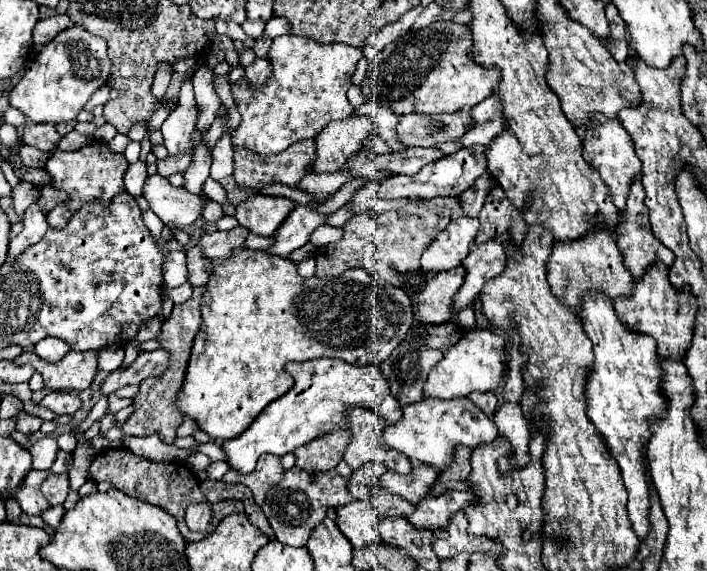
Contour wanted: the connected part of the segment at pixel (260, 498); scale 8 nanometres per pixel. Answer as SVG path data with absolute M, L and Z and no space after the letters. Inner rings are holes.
M262 454L258 458L258 466L250 474L240 474L240 472L234 472L234 468L230 468L222 480L230 484L248 486L254 494L256 504L262 504L266 498L266 492L282 480L282 474L284 470L280 466L280 458L274 454Z

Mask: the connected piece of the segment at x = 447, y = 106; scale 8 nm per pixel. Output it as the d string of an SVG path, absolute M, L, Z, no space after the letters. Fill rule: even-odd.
M434 22L422 30L402 34L392 42L392 52L370 60L362 80L364 100L392 108L394 114L452 114L486 100L498 84L498 70L484 68L468 58L472 40L468 26L454 22Z

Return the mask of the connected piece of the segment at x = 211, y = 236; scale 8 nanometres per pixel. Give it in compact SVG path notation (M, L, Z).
M238 226L234 230L226 230L226 232L220 232L220 230L206 232L198 240L198 248L202 248L204 256L228 258L232 248L240 248L242 246L246 234L248 234L248 230L242 228L242 226Z

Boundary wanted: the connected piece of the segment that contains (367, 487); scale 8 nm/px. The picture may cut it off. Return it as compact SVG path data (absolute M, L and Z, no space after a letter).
M362 464L362 468L354 470L348 476L348 488L354 498L370 500L372 490L378 486L378 476L384 472L384 466L378 464Z

